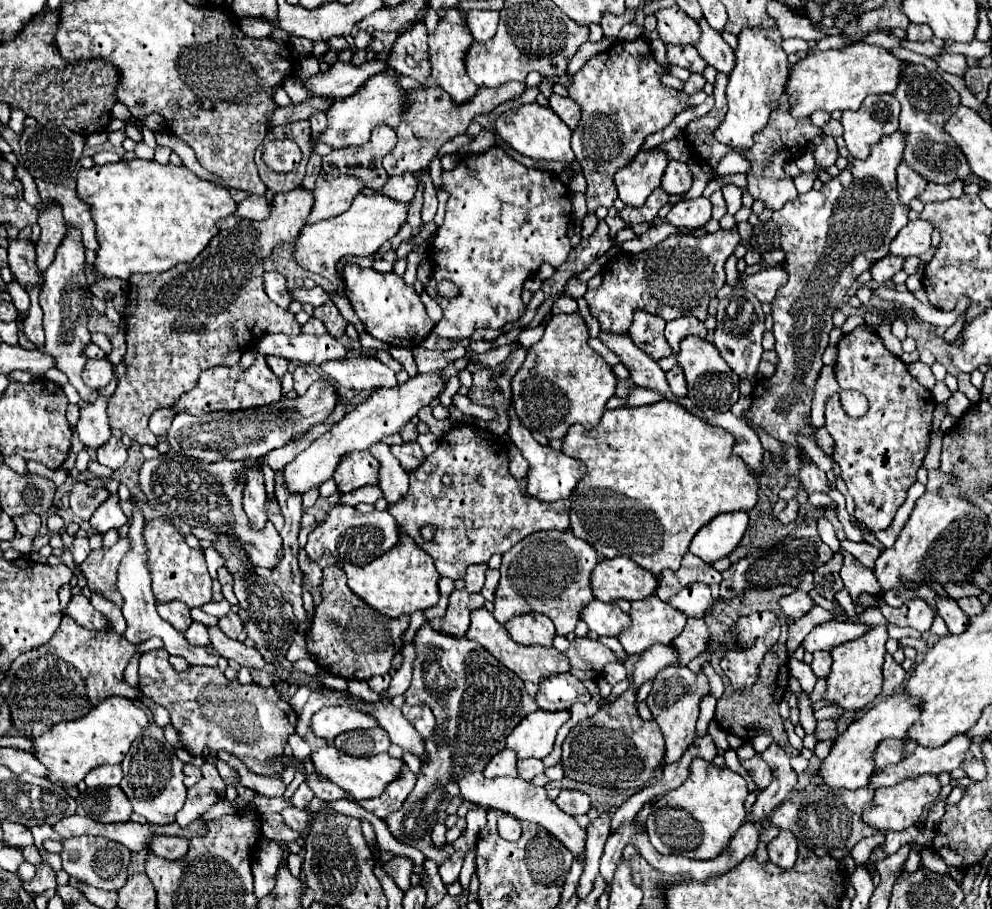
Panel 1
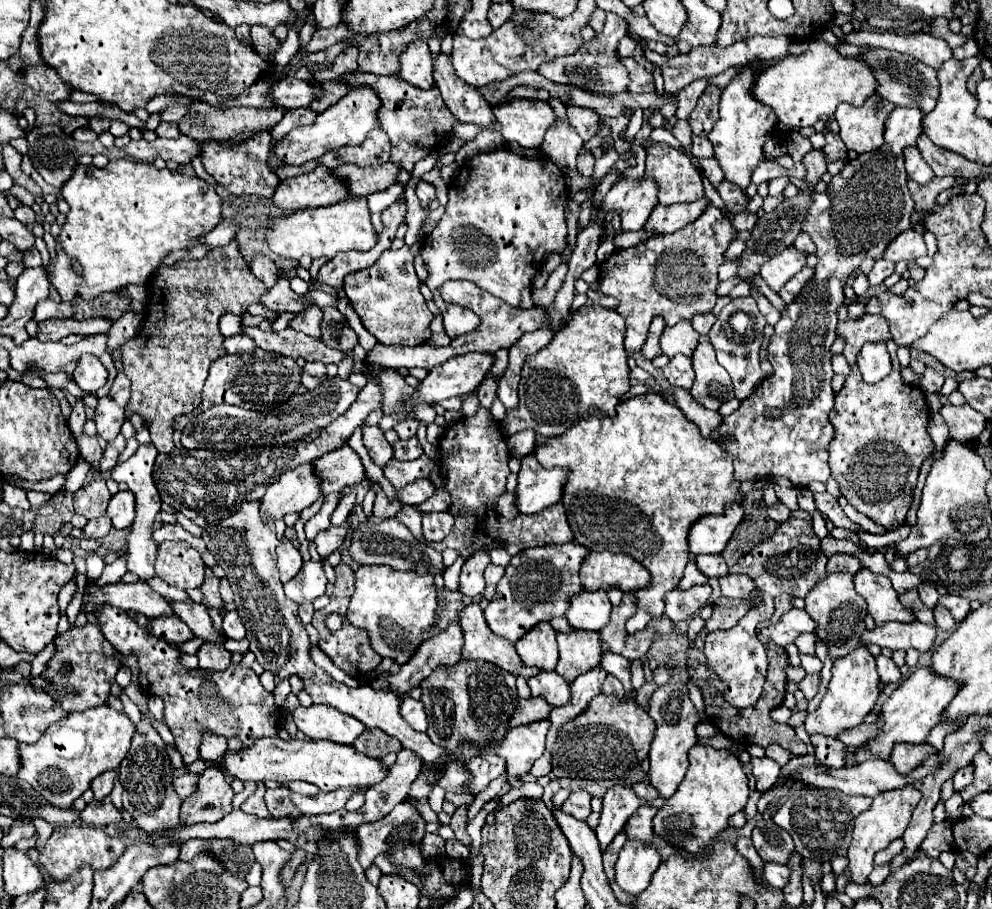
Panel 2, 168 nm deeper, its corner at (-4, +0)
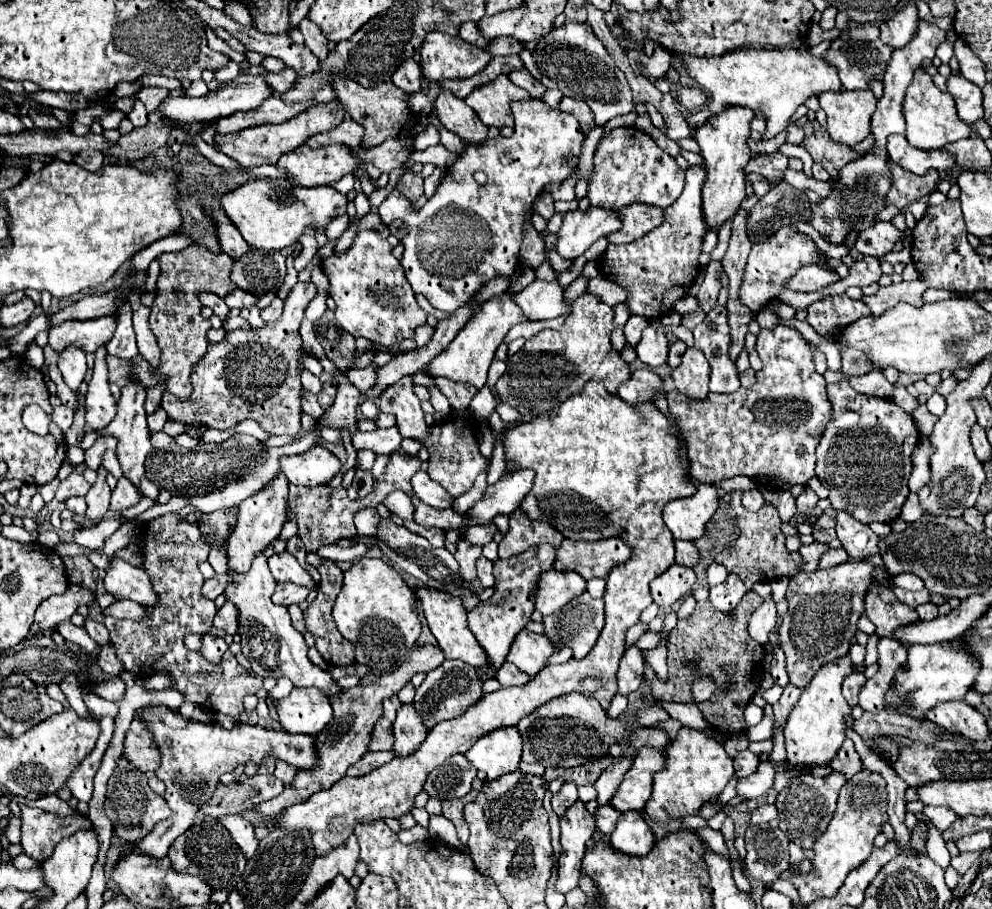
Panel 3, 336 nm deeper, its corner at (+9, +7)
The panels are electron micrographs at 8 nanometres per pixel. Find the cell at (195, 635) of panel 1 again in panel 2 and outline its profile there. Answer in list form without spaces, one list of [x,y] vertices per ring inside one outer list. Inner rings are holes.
[[[157,616],[157,618],[149,618],[147,630],[153,636],[163,638],[163,640],[173,642],[173,644],[181,644],[181,642],[187,642],[187,640],[193,638],[193,632],[177,616]]]

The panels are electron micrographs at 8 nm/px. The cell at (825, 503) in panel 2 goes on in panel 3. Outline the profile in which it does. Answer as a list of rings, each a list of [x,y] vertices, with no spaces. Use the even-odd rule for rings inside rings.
[[[836,511],[836,533],[842,541],[842,547],[854,561],[864,559],[866,555],[880,553],[880,537],[868,525],[854,521],[854,517],[850,517],[848,513]]]

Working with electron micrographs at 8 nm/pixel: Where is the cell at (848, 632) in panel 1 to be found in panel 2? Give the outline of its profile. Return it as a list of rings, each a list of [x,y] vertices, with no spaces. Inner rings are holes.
[[[921,622],[911,624],[885,624],[883,628],[875,628],[873,632],[865,632],[861,644],[877,644],[889,650],[907,650],[915,648],[919,652],[929,652],[935,644],[937,628]]]

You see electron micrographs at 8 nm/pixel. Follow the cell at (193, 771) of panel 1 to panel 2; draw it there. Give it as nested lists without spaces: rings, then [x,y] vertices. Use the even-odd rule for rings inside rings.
[[[191,772],[173,780],[173,788],[175,788],[175,792],[179,794],[181,800],[185,800],[187,796],[191,796],[195,792],[193,788],[197,788],[197,780],[199,780],[197,774],[191,774]]]

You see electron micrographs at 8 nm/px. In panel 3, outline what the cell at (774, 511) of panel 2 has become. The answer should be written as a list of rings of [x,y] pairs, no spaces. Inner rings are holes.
[[[750,489],[750,491],[744,491],[744,493],[742,493],[742,505],[744,505],[746,509],[750,509],[750,511],[762,509],[764,503],[766,503],[766,501],[764,501],[762,493],[756,491],[756,489]]]

